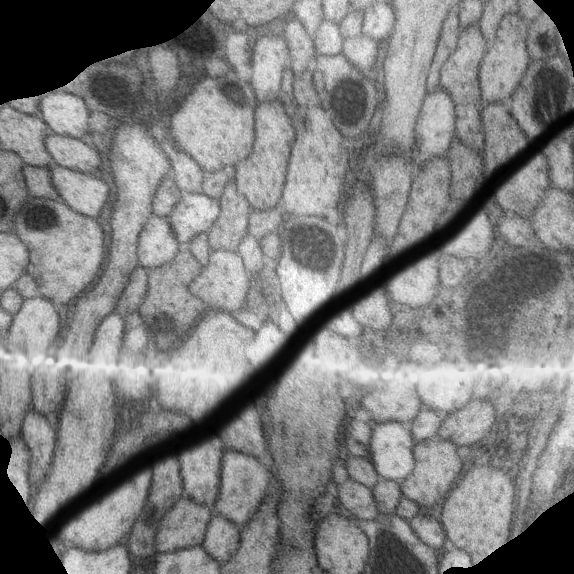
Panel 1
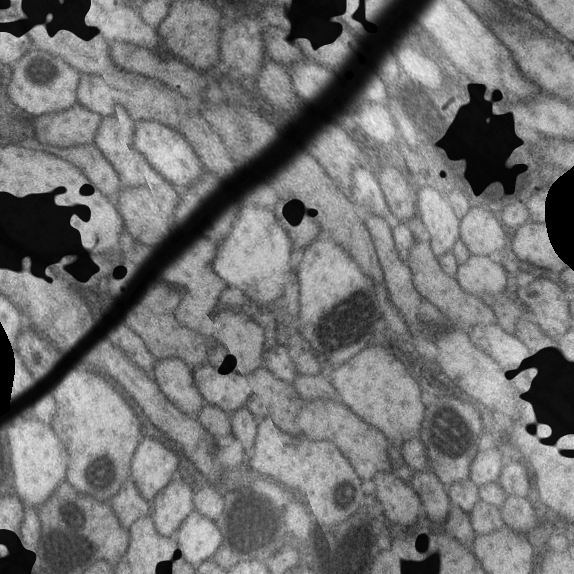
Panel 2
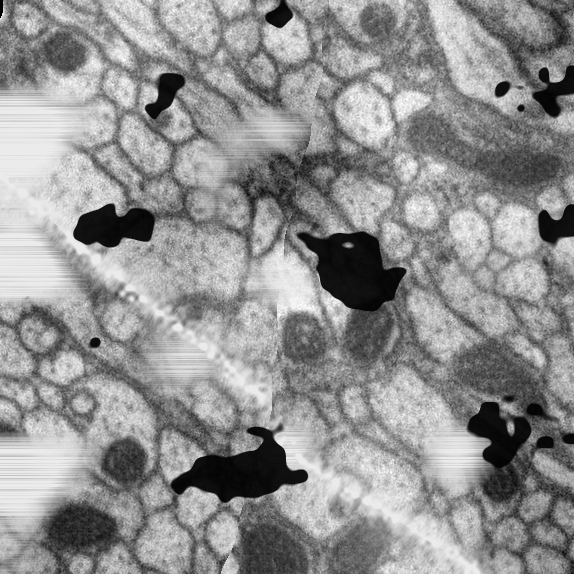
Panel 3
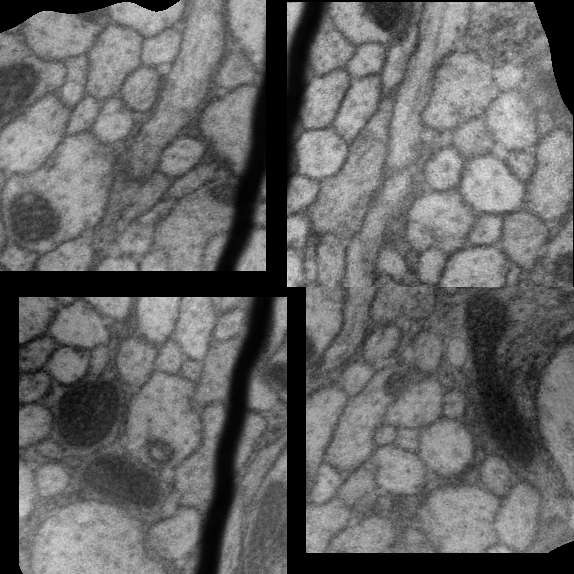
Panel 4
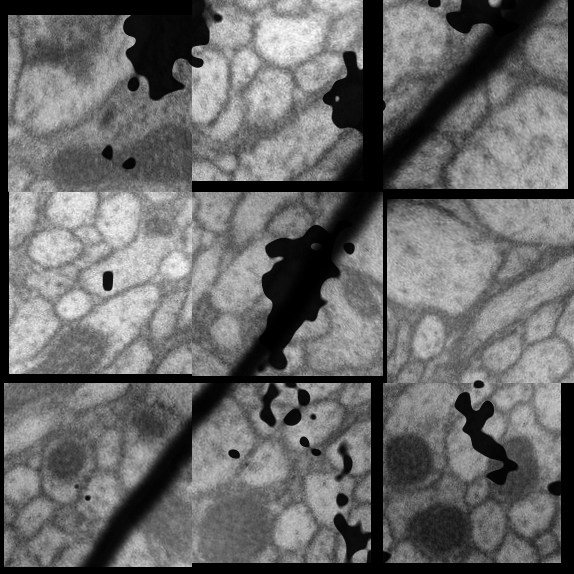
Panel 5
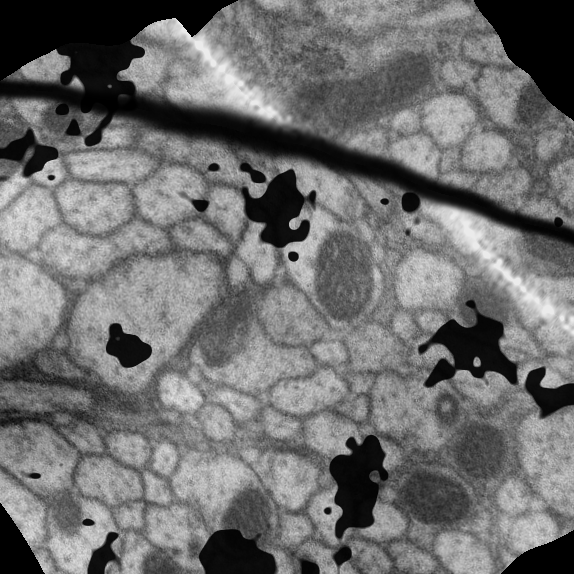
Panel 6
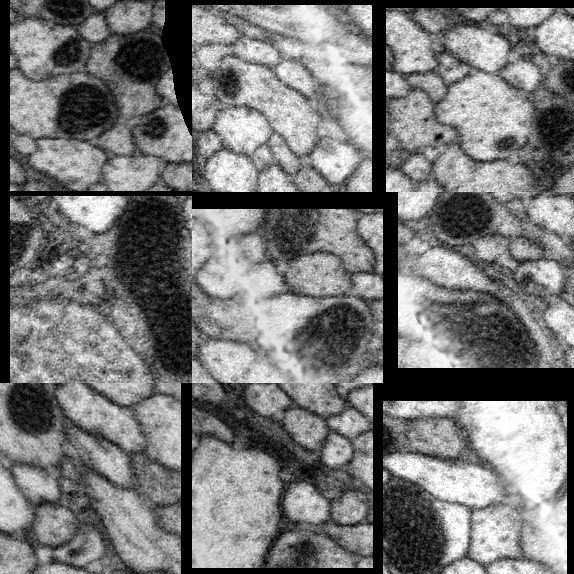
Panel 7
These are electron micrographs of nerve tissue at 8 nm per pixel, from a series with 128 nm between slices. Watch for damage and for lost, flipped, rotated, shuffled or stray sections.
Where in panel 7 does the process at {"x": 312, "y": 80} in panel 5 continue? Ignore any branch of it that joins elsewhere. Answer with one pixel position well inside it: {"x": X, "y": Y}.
{"x": 37, "y": 483}

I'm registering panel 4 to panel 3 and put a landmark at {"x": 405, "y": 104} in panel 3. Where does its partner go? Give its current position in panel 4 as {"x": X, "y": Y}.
{"x": 511, "y": 289}

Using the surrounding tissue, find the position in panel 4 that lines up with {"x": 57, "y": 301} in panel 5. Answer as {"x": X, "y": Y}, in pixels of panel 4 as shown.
{"x": 341, "y": 496}

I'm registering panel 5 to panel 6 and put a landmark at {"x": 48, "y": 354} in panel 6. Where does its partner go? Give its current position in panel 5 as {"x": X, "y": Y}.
{"x": 530, "y": 248}

